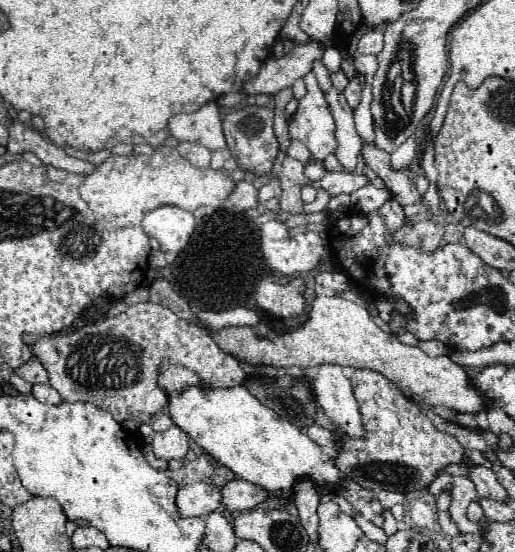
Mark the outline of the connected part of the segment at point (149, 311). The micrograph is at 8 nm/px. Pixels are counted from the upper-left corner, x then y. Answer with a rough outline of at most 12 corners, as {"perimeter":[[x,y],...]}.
{"perimeter":[[132,305],[34,355],[68,403],[146,423],[162,359],[210,387],[244,371],[206,329]]}

